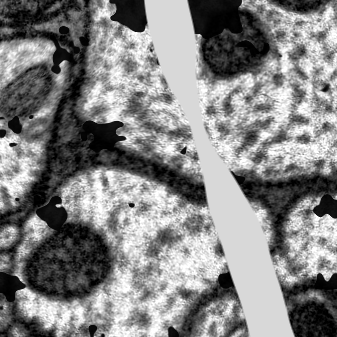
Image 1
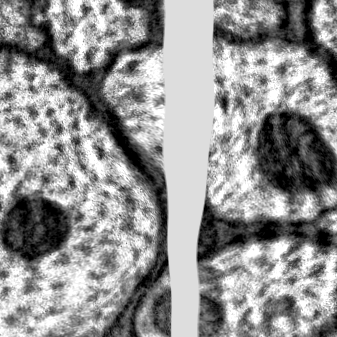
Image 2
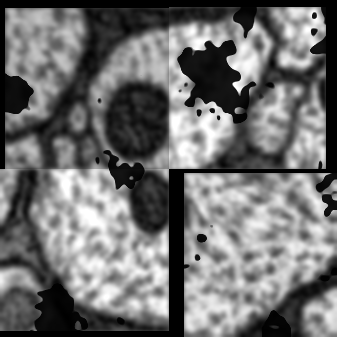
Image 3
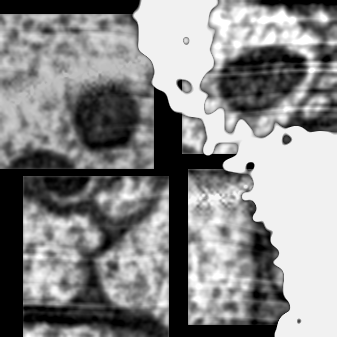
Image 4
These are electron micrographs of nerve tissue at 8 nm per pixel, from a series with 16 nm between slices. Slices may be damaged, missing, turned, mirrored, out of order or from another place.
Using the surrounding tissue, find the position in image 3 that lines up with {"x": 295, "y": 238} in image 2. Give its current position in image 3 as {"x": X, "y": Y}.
{"x": 71, "y": 79}

